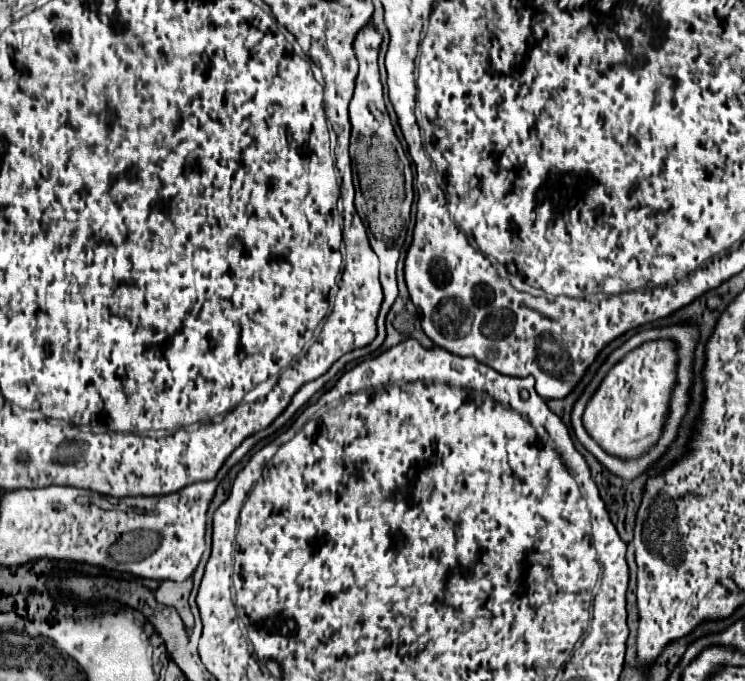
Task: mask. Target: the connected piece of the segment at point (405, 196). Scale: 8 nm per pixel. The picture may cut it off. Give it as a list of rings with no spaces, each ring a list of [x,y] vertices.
[[[368,22],[354,40],[354,52],[360,64],[360,72],[356,76],[356,86],[354,86],[354,96],[350,100],[348,112],[350,112],[350,124],[352,124],[352,134],[350,134],[350,160],[352,160],[352,178],[354,178],[354,188],[356,188],[356,208],[358,214],[362,216],[366,230],[368,230],[368,240],[372,250],[376,252],[376,256],[380,258],[380,284],[384,290],[384,300],[380,306],[380,314],[378,314],[378,336],[374,338],[374,342],[370,342],[368,346],[360,348],[360,350],[352,350],[348,354],[344,354],[332,368],[330,372],[326,372],[322,378],[308,382],[306,388],[302,392],[298,392],[296,396],[312,396],[316,390],[320,390],[334,374],[338,374],[344,364],[358,360],[366,354],[372,354],[386,338],[386,330],[384,330],[384,320],[386,314],[392,306],[392,302],[398,296],[398,286],[396,286],[396,264],[400,258],[400,248],[402,248],[402,236],[404,236],[404,228],[408,224],[410,218],[410,206],[412,206],[412,170],[410,170],[410,160],[400,144],[400,140],[394,134],[394,128],[390,124],[386,106],[384,106],[384,92],[382,92],[382,82],[380,82],[380,72],[378,72],[378,50],[382,44],[382,34],[372,26],[372,22]]]

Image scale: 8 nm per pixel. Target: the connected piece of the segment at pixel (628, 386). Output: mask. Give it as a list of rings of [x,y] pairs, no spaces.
[[[656,340],[656,342],[646,342],[640,348],[632,350],[622,362],[618,362],[610,374],[604,378],[596,394],[592,396],[590,404],[586,406],[584,412],[584,428],[590,430],[590,436],[606,448],[606,452],[614,452],[614,456],[622,458],[638,458],[644,452],[650,450],[650,446],[658,440],[664,424],[664,416],[668,412],[668,400],[670,392],[676,382],[676,344],[670,340]]]

